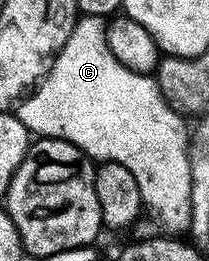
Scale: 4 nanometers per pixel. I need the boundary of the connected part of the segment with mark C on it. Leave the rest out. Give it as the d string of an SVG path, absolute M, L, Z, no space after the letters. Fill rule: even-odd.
M100 16L78 19L72 34L68 34L68 42L64 42L60 54L54 59L50 72L36 90L17 105L18 121L35 137L67 140L95 162L111 160L132 170L132 178L136 178L136 186L140 186L142 203L162 227L159 229L166 234L185 233L192 216L191 133L187 121L170 109L153 75L133 72L128 70L128 66L120 66L120 62L116 62L112 50L108 50L106 26L107 21Z

